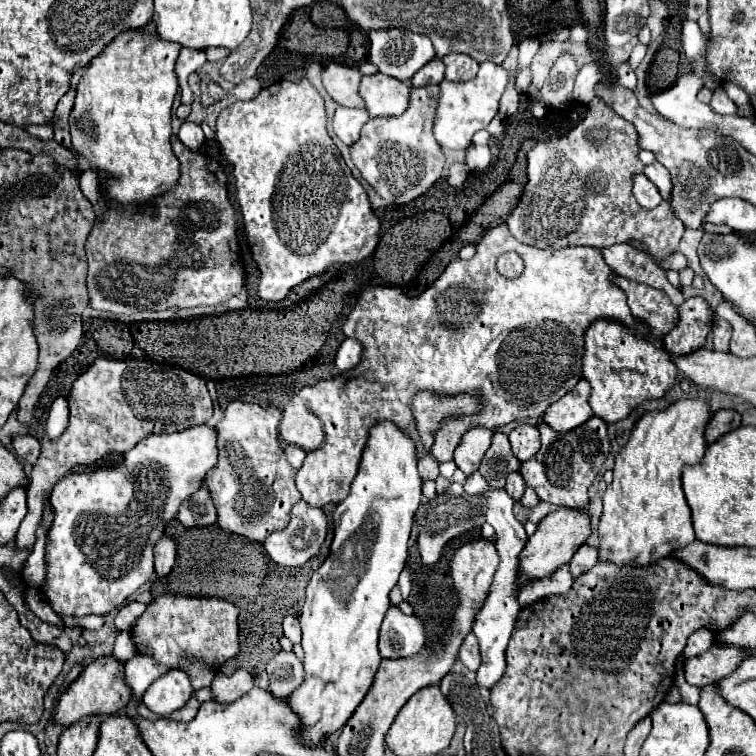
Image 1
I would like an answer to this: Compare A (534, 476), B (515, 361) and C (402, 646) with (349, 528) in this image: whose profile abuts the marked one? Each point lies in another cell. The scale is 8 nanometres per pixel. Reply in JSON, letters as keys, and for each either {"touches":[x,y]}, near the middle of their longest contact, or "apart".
{"A":"apart","B":{"touches":[367,442]},"C":{"touches":[378,633]}}

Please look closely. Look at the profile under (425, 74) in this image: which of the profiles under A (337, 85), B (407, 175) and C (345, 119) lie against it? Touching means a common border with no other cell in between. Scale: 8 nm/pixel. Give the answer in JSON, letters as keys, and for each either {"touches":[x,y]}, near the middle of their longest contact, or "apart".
{"A":"apart","B":{"touches":[424,85]},"C":"apart"}

